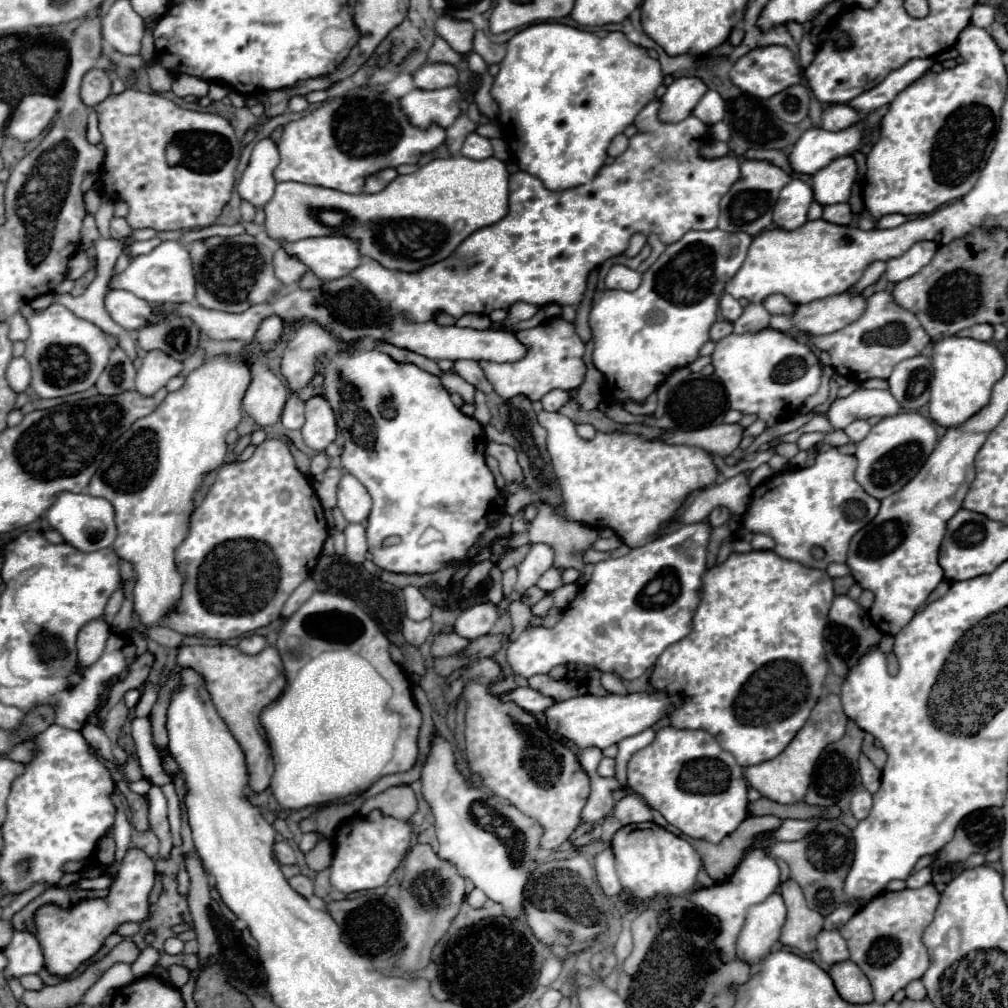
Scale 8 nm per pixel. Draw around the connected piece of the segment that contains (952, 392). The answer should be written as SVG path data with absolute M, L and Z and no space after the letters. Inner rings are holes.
M944 336L932 342L932 396L930 396L930 418L940 426L960 426L966 418L974 416L986 402L990 402L990 390L1006 372L1002 354L990 342L980 342L962 336Z

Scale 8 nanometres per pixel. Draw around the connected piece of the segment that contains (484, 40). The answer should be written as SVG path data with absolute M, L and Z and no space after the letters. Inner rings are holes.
M482 30L474 32L474 52L478 52L486 64L498 64L504 58L504 46L494 46ZM502 48L502 50L500 50Z

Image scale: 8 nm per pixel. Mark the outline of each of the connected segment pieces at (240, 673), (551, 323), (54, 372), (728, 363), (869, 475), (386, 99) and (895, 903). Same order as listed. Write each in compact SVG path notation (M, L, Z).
M218 644L218 646L180 646L176 664L172 672L168 674L160 696L150 712L150 722L152 722L152 738L154 746L160 750L168 750L168 732L166 732L166 710L170 704L172 694L180 688L180 672L192 668L204 678L204 686L220 714L220 718L226 722L230 728L232 736L238 740L240 748L244 750L246 756L246 768L248 768L248 792L264 792L270 786L270 774L274 772L272 764L272 754L266 742L266 732L262 730L260 724L260 712L264 706L274 702L278 694L282 694L286 686L286 676L284 676L284 666L280 662L278 650L268 646L260 654L248 656L242 654L238 648Z
M548 318L544 324L518 332L518 338L530 346L530 354L522 358L522 362L512 364L494 364L494 362L480 362L486 370L488 382L494 386L494 392L500 394L502 400L508 400L512 396L524 394L530 400L540 400L544 394L548 394L554 388L574 392L582 382L586 374L586 364L582 360L584 356L584 342L576 334L574 326L566 322L564 318Z
M50 304L38 312L24 306L20 312L26 316L30 326L30 338L26 340L24 350L24 358L32 368L30 386L40 398L58 398L84 392L96 384L100 372L106 368L110 350L118 346L116 338L104 334L96 324L78 318L62 304Z
M766 328L756 334L730 334L716 344L712 354L714 374L722 380L730 408L744 414L758 414L770 426L792 416L820 386L822 366L816 352L798 338Z
M898 414L898 416L888 416L882 418L868 436L856 444L856 458L858 458L858 468L856 468L856 482L874 498L882 500L906 486L914 474L922 468L926 458L932 454L934 446L938 442L938 434L934 426L920 414Z
M358 88L350 90L346 96L326 100L304 118L284 126L278 142L282 160L274 170L274 178L276 182L294 180L312 186L336 188L348 194L360 194L364 192L368 176L386 168L416 164L424 154L434 152L444 140L446 130L438 124L430 124L426 130L410 124L396 96L370 88Z
M926 884L918 890L904 888L900 892L884 892L842 926L840 934L848 944L850 960L868 976L876 1002L882 1004L892 1000L898 990L906 988L912 980L922 978L928 970L930 960L922 944L922 932L932 922L938 902L940 894L934 884Z

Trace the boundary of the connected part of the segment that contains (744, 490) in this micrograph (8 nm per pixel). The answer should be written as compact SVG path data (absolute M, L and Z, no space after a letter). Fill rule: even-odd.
M738 474L720 484L712 484L708 488L696 490L688 500L686 508L682 508L680 514L676 516L676 522L680 524L702 522L716 506L726 506L730 508L732 516L742 516L748 508L750 496L752 496L752 488L748 484L748 478L744 474Z

